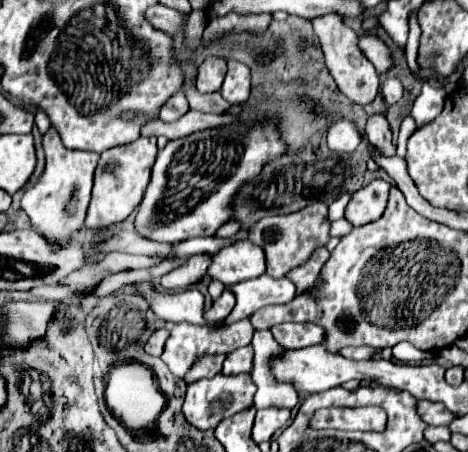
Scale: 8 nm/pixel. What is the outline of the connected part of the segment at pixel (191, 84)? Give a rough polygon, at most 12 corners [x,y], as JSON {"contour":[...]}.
{"contour":[[186,61],[184,93],[190,107],[205,113],[222,114],[230,104],[220,91],[196,91],[196,63]]}

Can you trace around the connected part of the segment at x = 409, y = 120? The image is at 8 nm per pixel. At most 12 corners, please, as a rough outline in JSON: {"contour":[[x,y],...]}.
{"contour":[[408,115],[401,123],[396,155],[405,157],[406,141],[416,131]]}

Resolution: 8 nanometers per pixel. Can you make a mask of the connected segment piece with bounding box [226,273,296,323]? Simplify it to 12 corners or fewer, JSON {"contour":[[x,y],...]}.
{"contour":[[290,279],[236,283],[236,307],[228,323],[246,319],[260,307],[288,303],[296,297]]}

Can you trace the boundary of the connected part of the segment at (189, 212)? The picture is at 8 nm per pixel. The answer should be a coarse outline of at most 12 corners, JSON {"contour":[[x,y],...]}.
{"contour":[[270,125],[168,141],[136,215],[152,241],[214,235],[282,155]]}

